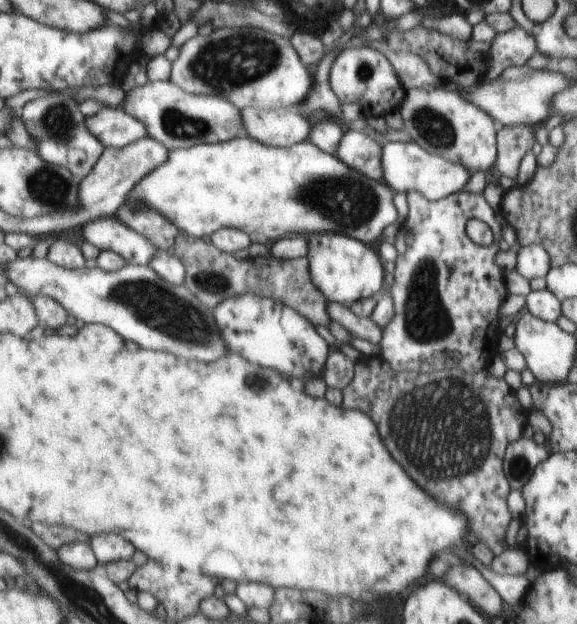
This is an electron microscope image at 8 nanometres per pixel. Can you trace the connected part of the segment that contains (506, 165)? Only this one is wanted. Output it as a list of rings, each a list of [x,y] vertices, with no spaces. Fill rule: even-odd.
[[[530,126],[502,127],[497,134],[497,163],[494,164],[500,176],[506,176],[510,180],[516,178],[518,164],[532,144],[534,134]]]

